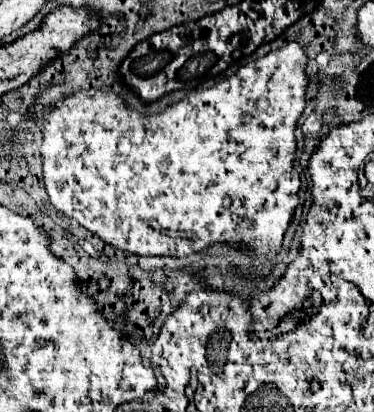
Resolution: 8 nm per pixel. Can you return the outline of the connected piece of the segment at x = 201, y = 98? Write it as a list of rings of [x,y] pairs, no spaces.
[[[288,42],[284,48],[272,50],[266,56],[260,56],[254,62],[244,64],[230,78],[214,84],[212,88],[188,94],[186,98],[168,106],[164,112],[156,116],[144,116],[140,112],[134,112],[114,92],[100,92],[92,88],[92,90],[76,90],[74,94],[64,96],[50,108],[50,112],[44,116],[44,122],[42,122],[42,134],[44,134],[42,146],[40,146],[42,172],[44,172],[44,186],[50,196],[52,206],[60,210],[62,214],[66,214],[68,218],[80,222],[80,226],[96,234],[104,244],[110,244],[118,250],[124,250],[136,256],[190,256],[218,242],[226,242],[234,248],[248,250],[250,254],[260,256],[260,258],[276,256],[282,248],[284,232],[290,226],[294,218],[294,210],[300,202],[298,198],[300,174],[294,170],[292,162],[296,158],[294,130],[306,106],[306,88],[308,88],[306,64],[308,64],[308,54],[304,50],[304,44]]]

